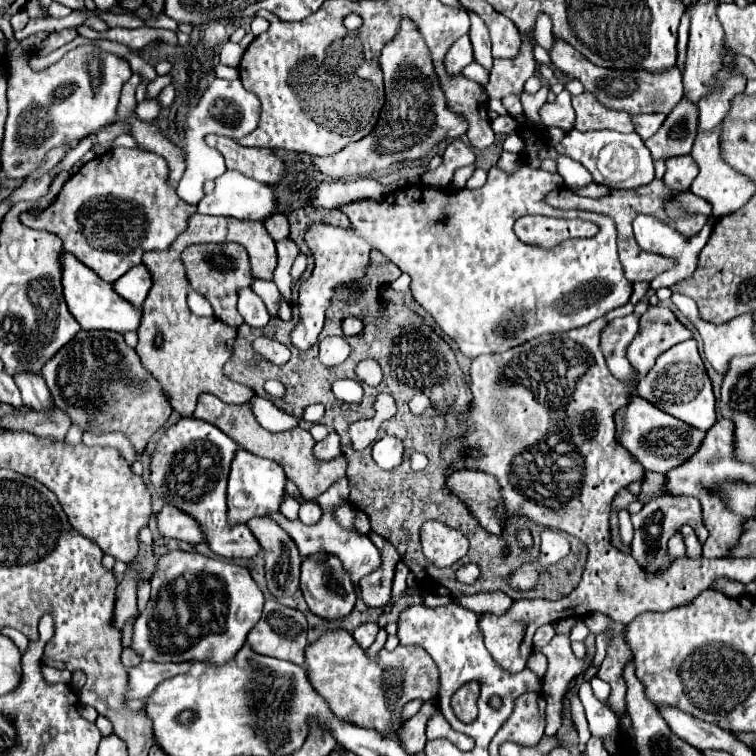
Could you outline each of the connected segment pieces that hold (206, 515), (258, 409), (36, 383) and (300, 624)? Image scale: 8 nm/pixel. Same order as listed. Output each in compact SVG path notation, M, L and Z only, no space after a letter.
M182 417L160 439L150 465L150 483L158 487L162 499L172 501L178 509L188 511L204 529L210 549L228 559L250 559L260 553L260 543L246 525L228 527L226 523L226 481L230 463L238 451L238 443L224 435L218 427L194 419Z
M252 397L252 409L254 409L254 415L256 415L258 423L262 423L262 427L266 427L268 431L290 431L290 429L298 427L296 417L292 417L290 413L280 411L268 399Z
M16 373L14 381L18 389L22 391L24 405L32 405L32 409L44 409L44 405L54 405L52 397L48 393L48 387L44 385L44 379L36 373Z
M266 601L262 619L248 633L246 641L260 655L270 655L270 657L284 659L284 661L290 661L290 663L296 663L296 665L304 665L304 649L308 645L306 629L308 629L306 617L300 611L284 607L284 605L276 603L276 601Z

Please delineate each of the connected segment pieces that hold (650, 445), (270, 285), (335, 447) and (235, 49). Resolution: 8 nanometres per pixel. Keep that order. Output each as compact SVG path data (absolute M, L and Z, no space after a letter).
M634 397L626 411L626 425L622 433L622 447L636 457L646 471L658 471L666 473L670 469L676 469L684 465L702 445L706 431L700 431L664 411L660 411L656 405L648 403L642 397Z
M255 279L251 289L262 299L270 313L270 317L278 317L280 309L280 291L274 281Z
M332 431L326 439L322 439L320 443L316 443L314 449L316 457L320 457L322 461L330 461L340 453L340 435L336 431Z
M228 41L228 43L222 47L220 63L230 65L230 67L238 67L238 65L240 65L240 59L242 59L242 53L244 53L244 49L240 47L240 43Z

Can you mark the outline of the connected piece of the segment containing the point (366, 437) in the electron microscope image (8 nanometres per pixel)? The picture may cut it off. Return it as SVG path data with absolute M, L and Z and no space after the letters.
M368 419L357 421L349 428L352 446L356 451L362 451L370 446L376 439L377 431L384 420Z

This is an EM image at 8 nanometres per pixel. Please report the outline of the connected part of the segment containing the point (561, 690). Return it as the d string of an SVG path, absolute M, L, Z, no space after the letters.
M590 633L584 641L586 647L586 656L583 659L576 659L572 649L570 649L570 639L568 635L554 635L554 639L548 643L548 647L542 647L540 653L544 653L548 657L548 673L544 677L544 687L542 687L542 695L546 699L546 726L544 735L546 737L553 737L556 735L556 731L562 727L562 721L564 721L564 711L566 711L566 693L568 693L568 687L570 687L570 681L582 673L586 667L591 665L593 657L595 655L595 635Z

